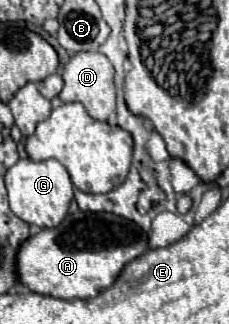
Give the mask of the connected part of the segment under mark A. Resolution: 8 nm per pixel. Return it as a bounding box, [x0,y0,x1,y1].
[17,213,147,299]

